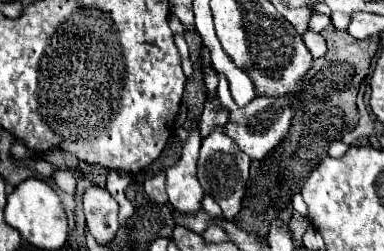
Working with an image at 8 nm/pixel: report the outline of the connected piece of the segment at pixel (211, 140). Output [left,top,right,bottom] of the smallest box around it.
[197,127,251,219]

